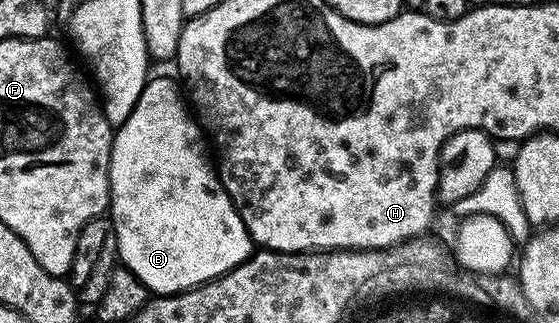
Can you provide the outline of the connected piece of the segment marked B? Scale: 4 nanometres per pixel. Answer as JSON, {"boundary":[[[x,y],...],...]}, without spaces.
{"boundary":[[[153,77],[142,92],[134,112],[126,124],[115,131],[112,139],[110,217],[116,226],[120,249],[118,258],[122,266],[156,296],[197,290],[199,286],[231,273],[254,253],[250,232],[226,188],[220,183],[205,131],[182,101],[181,87],[177,83],[176,86],[168,78]]]}

